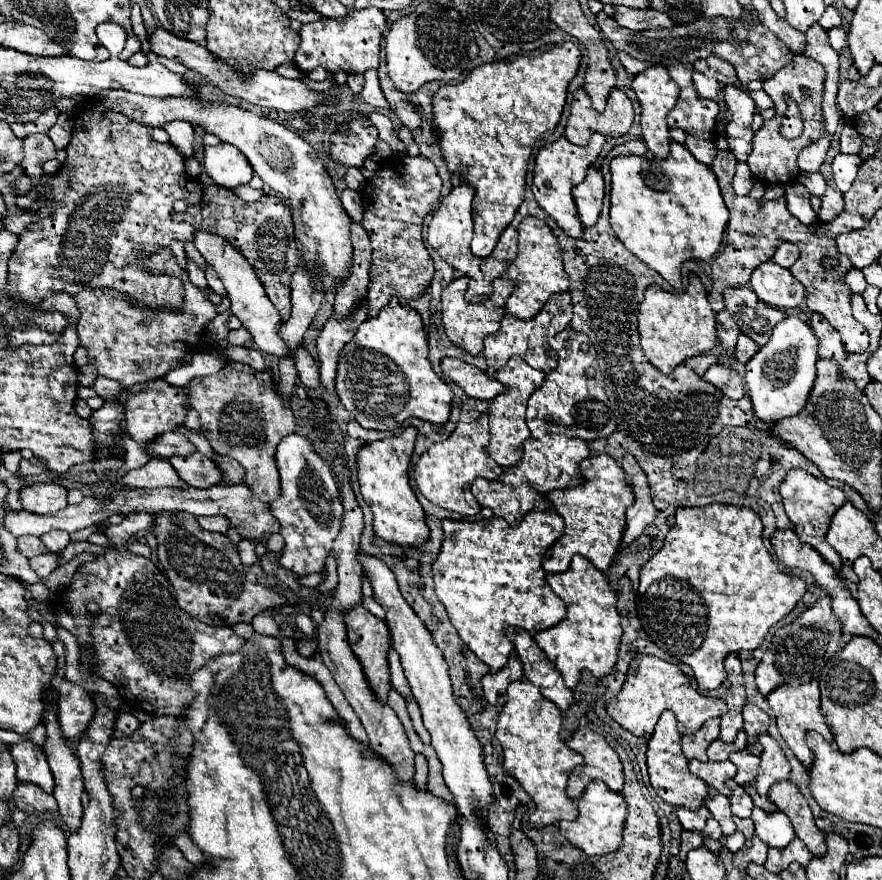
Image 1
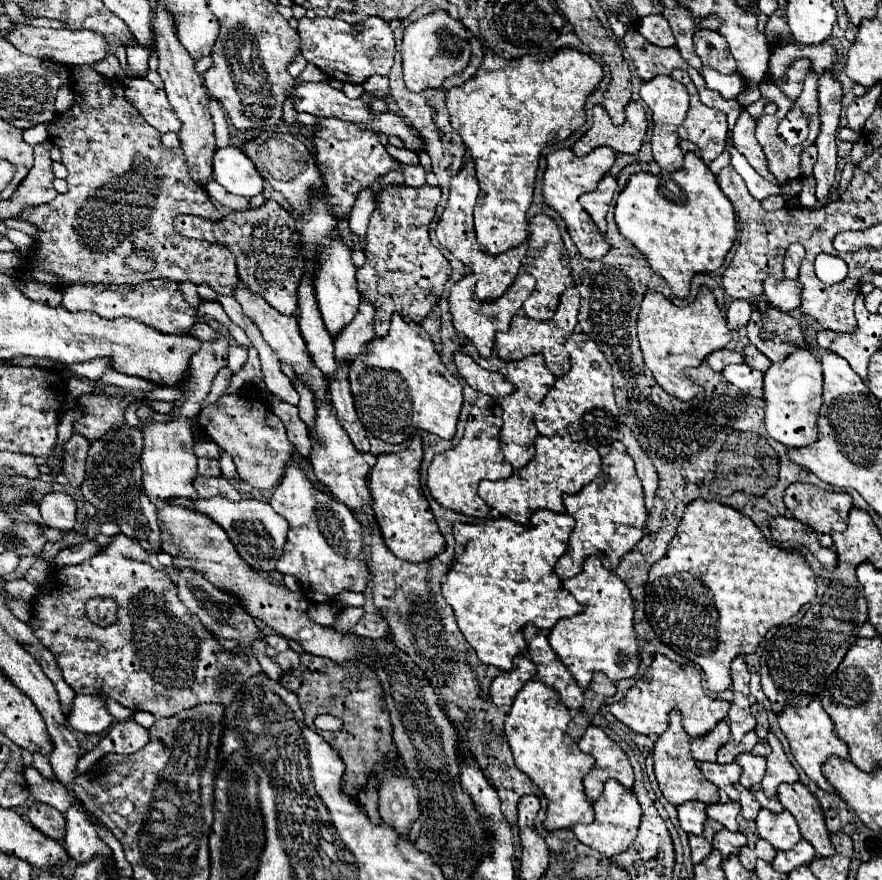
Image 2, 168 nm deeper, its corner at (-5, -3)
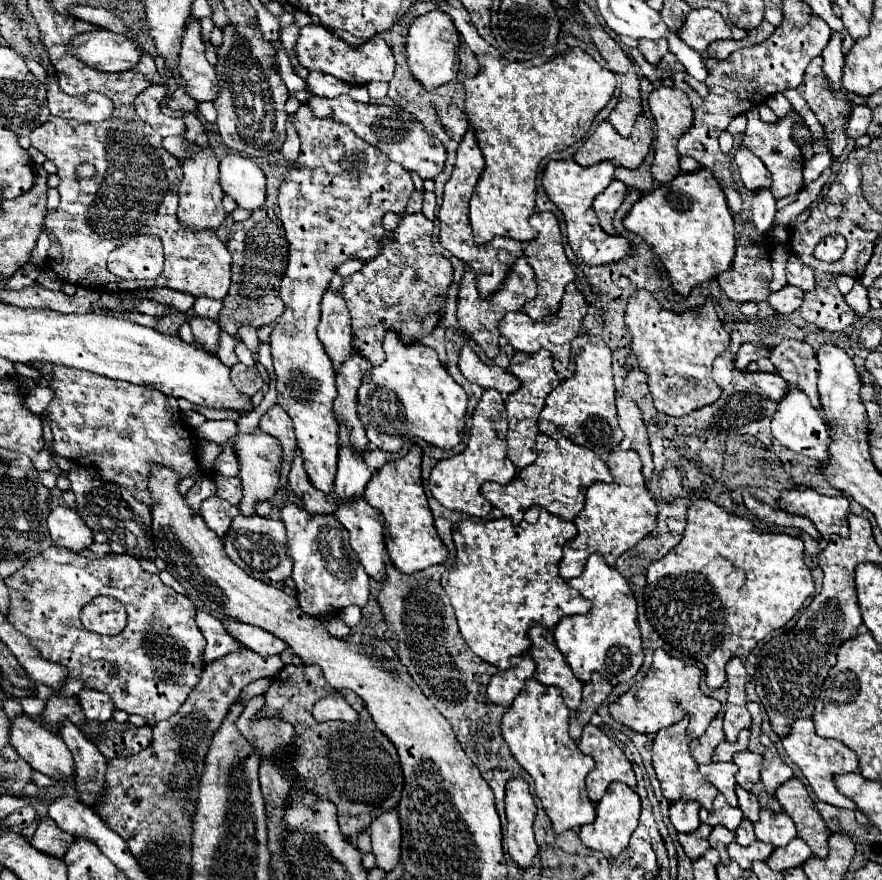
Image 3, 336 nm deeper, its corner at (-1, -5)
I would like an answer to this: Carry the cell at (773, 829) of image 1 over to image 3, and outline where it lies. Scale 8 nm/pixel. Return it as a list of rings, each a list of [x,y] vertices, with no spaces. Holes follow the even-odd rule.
[[[760,809],[760,819],[754,825],[756,837],[774,847],[786,847],[796,837],[796,827],[786,813],[772,813],[770,809]]]

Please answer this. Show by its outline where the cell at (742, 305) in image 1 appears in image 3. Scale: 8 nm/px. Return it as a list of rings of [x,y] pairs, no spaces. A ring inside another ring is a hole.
[[[784,339],[780,345],[770,347],[770,361],[778,369],[778,375],[802,389],[810,397],[812,405],[820,411],[820,399],[816,391],[818,361],[814,349],[806,341]]]

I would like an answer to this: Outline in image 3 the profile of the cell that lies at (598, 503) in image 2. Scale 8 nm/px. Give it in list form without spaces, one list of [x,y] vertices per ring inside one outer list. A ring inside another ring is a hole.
[[[632,449],[612,451],[606,465],[614,481],[612,483],[598,481],[588,487],[584,509],[574,519],[578,535],[570,539],[564,547],[564,557],[560,561],[560,577],[566,581],[582,573],[586,559],[592,553],[602,555],[608,565],[614,565],[624,551],[632,549],[642,537],[646,537],[654,529],[658,507],[646,489],[638,453]]]

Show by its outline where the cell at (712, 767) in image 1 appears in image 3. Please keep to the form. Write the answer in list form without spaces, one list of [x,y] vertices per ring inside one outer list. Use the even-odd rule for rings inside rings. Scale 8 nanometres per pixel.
[[[728,761],[728,763],[710,763],[710,765],[700,765],[700,773],[702,777],[712,783],[730,805],[738,805],[734,787],[736,787],[736,771],[738,765]]]

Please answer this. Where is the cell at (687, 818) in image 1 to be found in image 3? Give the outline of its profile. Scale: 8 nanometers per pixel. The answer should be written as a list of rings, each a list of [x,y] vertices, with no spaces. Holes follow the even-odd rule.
[[[674,801],[670,805],[670,823],[678,833],[692,833],[698,829],[700,803],[696,801]]]

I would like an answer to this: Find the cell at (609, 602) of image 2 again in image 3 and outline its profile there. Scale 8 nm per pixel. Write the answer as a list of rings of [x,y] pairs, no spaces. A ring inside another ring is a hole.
[[[590,555],[582,575],[570,579],[568,585],[592,601],[592,609],[586,615],[564,617],[554,627],[556,645],[572,667],[574,675],[582,683],[588,683],[594,671],[610,679],[612,685],[630,681],[638,673],[644,653],[636,621],[636,601],[626,579],[614,567],[608,567],[602,555]]]

